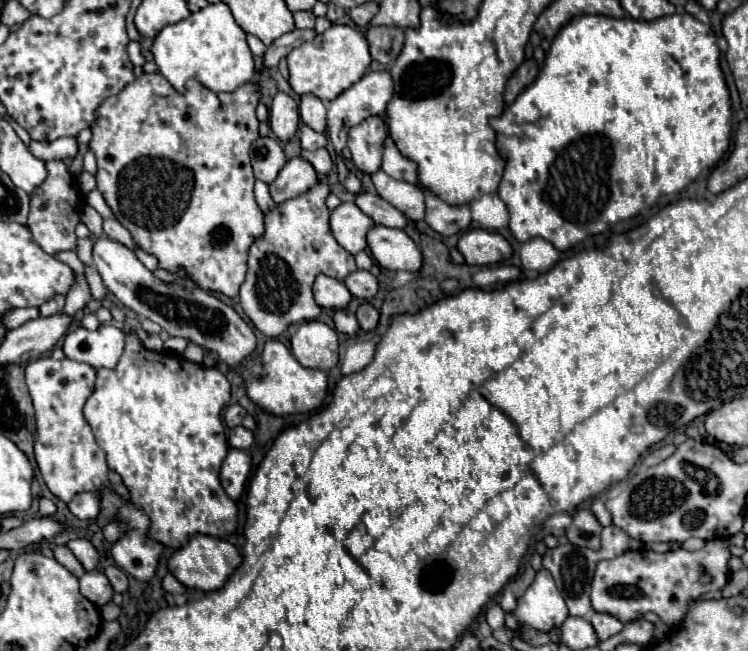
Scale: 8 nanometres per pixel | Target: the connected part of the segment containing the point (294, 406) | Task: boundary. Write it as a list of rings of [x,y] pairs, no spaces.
[[[269,340],[251,372],[251,378],[247,380],[247,396],[267,412],[277,416],[309,414],[323,404],[327,396],[327,386],[329,378],[323,370],[303,368],[279,340]]]

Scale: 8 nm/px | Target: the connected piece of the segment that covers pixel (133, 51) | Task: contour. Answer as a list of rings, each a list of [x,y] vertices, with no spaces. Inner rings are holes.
[[[129,42],[127,54],[129,54],[129,58],[131,58],[131,62],[133,62],[135,66],[143,66],[143,64],[145,64],[145,58],[141,56],[141,46],[139,46],[139,42]]]

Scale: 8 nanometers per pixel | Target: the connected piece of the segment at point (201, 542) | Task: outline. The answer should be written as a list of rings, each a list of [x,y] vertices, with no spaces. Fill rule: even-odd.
[[[197,534],[179,552],[175,552],[169,558],[169,570],[187,588],[195,588],[197,586],[197,590],[215,592],[215,590],[221,590],[221,586],[241,566],[241,562],[243,562],[243,558],[241,558],[239,550],[231,542],[219,540],[219,538],[213,538],[213,536]]]

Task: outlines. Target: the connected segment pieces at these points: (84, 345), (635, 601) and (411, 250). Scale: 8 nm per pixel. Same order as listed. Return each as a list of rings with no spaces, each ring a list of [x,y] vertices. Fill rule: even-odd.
[[[103,324],[95,332],[87,328],[77,328],[65,336],[63,352],[67,358],[75,362],[85,362],[95,370],[113,370],[123,354],[125,338],[125,332],[111,324]]]
[[[721,538],[708,540],[702,549],[695,552],[687,552],[683,548],[665,554],[657,554],[649,548],[629,550],[613,560],[601,560],[591,582],[591,604],[597,612],[613,614],[615,618],[621,618],[621,622],[631,622],[641,618],[645,612],[655,612],[667,626],[675,628],[685,620],[691,604],[701,594],[717,592],[725,586],[729,576],[727,560],[731,558],[729,540],[725,542]],[[701,568],[713,576],[711,584],[699,582]]]
[[[377,224],[369,230],[367,244],[373,258],[387,270],[405,270],[415,274],[423,264],[421,250],[403,230]]]

